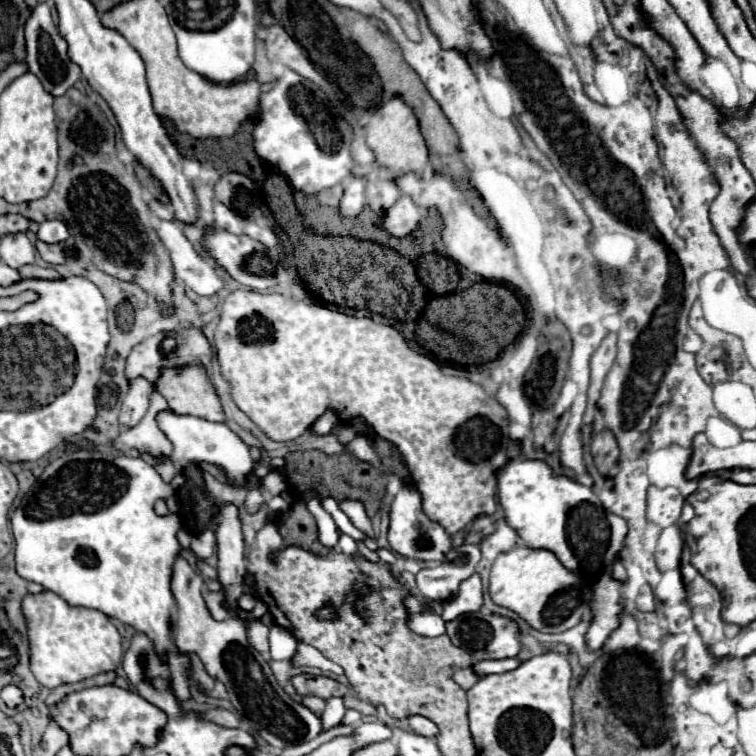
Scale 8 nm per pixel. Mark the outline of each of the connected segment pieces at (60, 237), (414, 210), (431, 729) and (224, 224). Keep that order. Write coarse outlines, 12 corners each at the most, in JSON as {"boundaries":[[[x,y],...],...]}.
{"boundaries":[[[44,221],[40,241],[66,241],[70,233],[62,221]],[[400,197],[386,209],[382,227],[406,237],[420,223],[420,207]],[[410,715],[410,731],[434,737],[438,733],[428,717]],[[216,203],[216,225],[236,235],[242,221],[226,205]]]}

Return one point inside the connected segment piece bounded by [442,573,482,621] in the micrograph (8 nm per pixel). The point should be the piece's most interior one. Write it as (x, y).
(469, 599)

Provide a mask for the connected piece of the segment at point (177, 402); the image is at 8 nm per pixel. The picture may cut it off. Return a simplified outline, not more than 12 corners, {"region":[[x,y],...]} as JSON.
{"region":[[196,367],[162,371],[154,389],[178,415],[224,421],[220,399]]}

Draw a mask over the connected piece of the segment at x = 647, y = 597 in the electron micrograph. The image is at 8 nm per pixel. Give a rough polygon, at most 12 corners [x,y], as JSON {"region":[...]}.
{"region":[[650,585],[640,587],[636,609],[654,611],[654,595]]}

